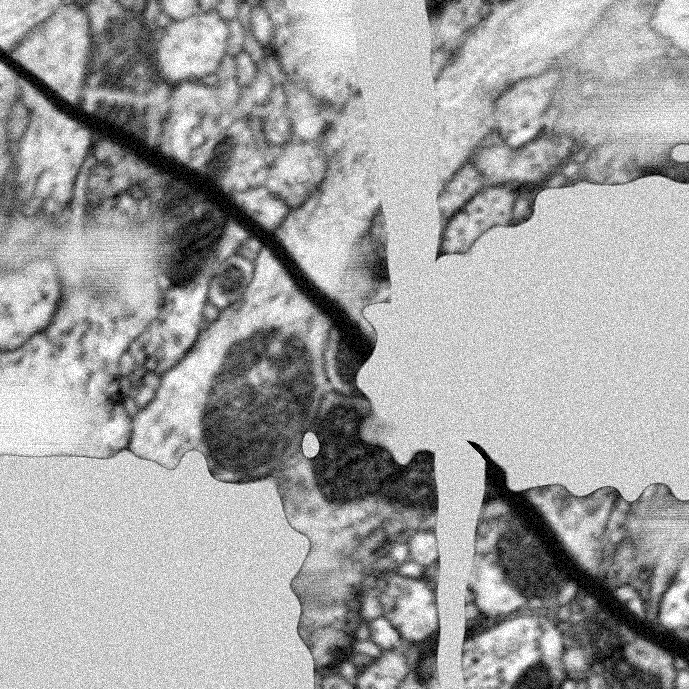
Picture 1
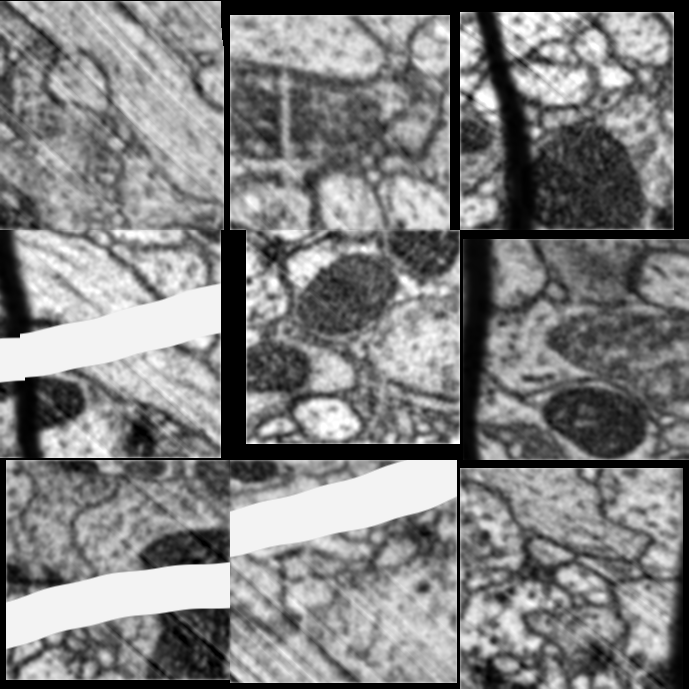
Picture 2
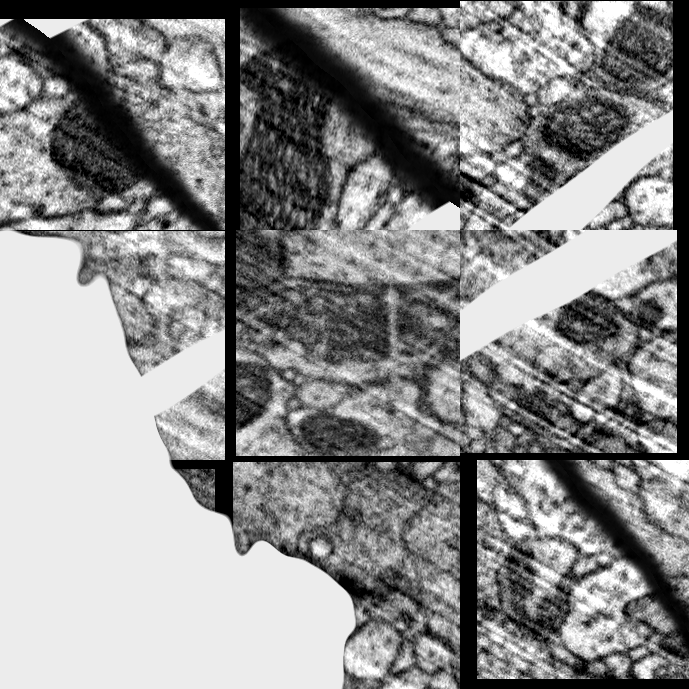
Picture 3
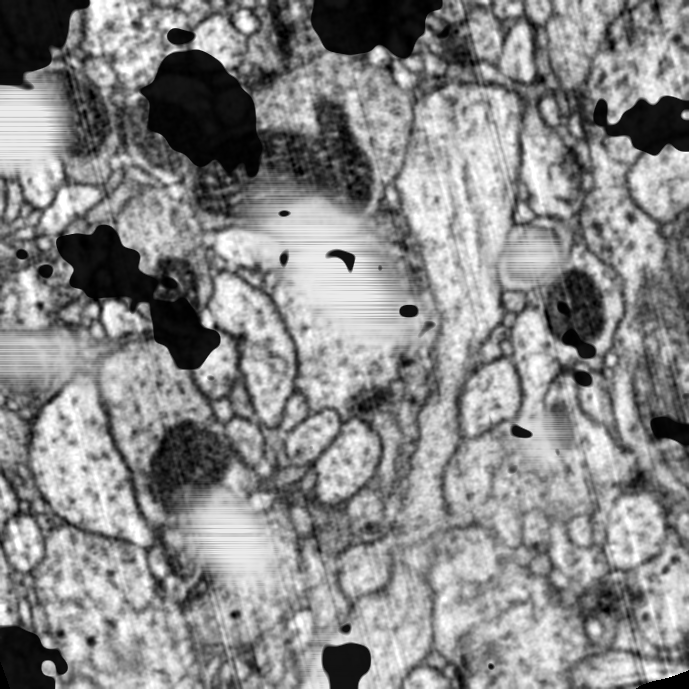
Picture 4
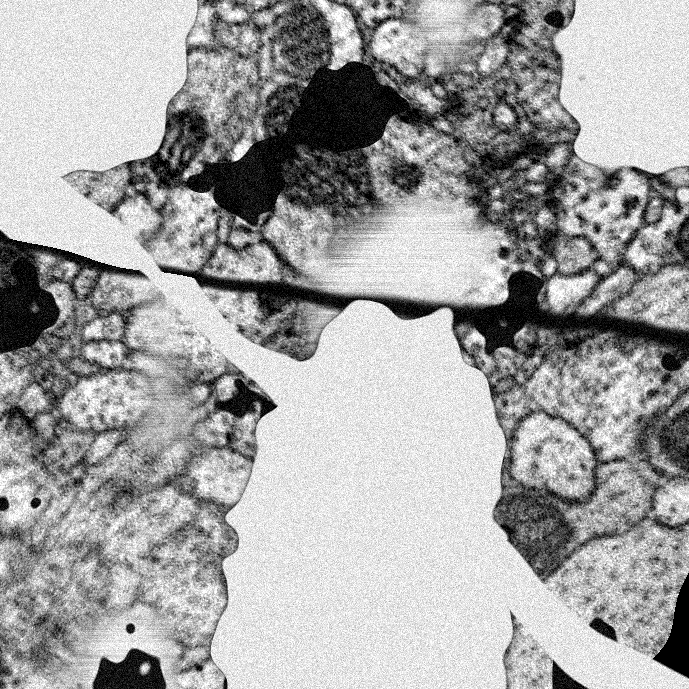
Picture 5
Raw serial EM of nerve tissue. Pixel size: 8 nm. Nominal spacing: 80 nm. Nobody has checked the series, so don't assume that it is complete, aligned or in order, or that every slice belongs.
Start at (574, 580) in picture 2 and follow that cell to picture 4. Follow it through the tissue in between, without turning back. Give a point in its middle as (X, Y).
(516, 60)

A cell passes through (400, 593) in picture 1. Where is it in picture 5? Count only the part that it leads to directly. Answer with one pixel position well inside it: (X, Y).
(402, 44)

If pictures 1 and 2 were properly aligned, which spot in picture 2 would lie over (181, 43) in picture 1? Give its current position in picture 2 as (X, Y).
(349, 196)

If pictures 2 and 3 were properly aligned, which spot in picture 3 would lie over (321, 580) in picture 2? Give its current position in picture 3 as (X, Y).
(178, 280)

